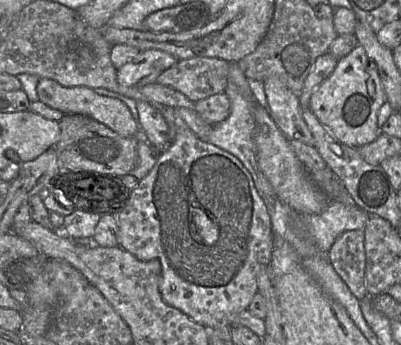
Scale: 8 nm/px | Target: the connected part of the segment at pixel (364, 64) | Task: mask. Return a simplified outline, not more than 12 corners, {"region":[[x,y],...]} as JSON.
{"region":[[357,44],[314,89],[309,109],[358,148],[380,134],[385,93]]}

